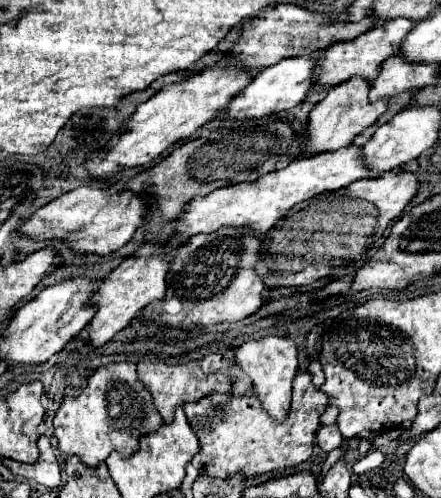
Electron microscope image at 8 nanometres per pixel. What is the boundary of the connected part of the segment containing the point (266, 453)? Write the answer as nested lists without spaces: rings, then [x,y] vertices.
[[[300,371],[296,375],[290,413],[282,423],[272,421],[268,413],[264,413],[254,389],[244,393],[244,397],[234,397],[232,393],[210,393],[200,401],[184,405],[188,423],[200,441],[200,453],[196,453],[192,463],[200,473],[210,477],[232,477],[238,471],[242,471],[244,477],[252,477],[294,467],[312,455],[320,415],[326,407],[328,395],[312,383],[310,371]]]

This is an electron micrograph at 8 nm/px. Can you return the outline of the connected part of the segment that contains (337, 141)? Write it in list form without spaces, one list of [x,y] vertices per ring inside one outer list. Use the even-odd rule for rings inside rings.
[[[354,77],[352,81],[344,81],[332,87],[312,111],[308,121],[308,139],[306,139],[306,153],[320,153],[320,151],[336,151],[352,143],[356,135],[360,135],[366,127],[376,123],[376,119],[388,109],[388,99],[380,99],[376,103],[368,101],[368,85],[370,81],[360,81]]]

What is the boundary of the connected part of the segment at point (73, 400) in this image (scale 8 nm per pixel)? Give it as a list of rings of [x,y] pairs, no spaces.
[[[120,361],[94,369],[78,395],[64,395],[54,417],[54,435],[64,455],[78,455],[88,467],[96,467],[112,449],[118,449],[122,457],[132,455],[138,449],[138,439],[156,425],[160,427],[160,423],[162,417],[152,403],[150,391],[138,379],[136,363]]]

